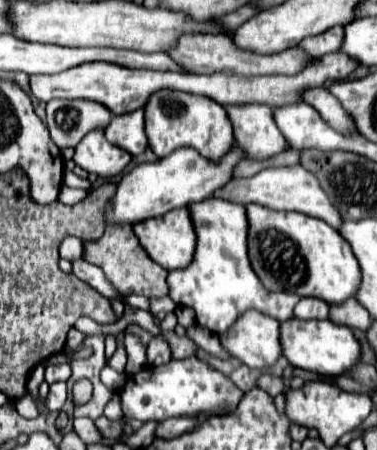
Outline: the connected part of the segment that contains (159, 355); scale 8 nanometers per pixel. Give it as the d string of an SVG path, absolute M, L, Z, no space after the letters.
M154 337L146 347L146 357L150 365L162 365L170 361L170 347L162 337Z

